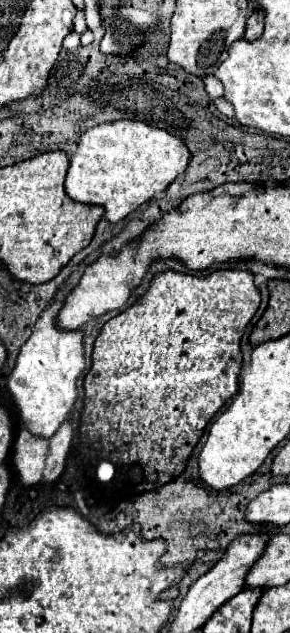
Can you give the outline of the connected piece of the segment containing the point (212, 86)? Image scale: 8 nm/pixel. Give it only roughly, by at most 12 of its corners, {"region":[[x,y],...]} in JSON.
{"region":[[214,75],[204,77],[206,91],[212,99],[222,97],[222,83]]}

